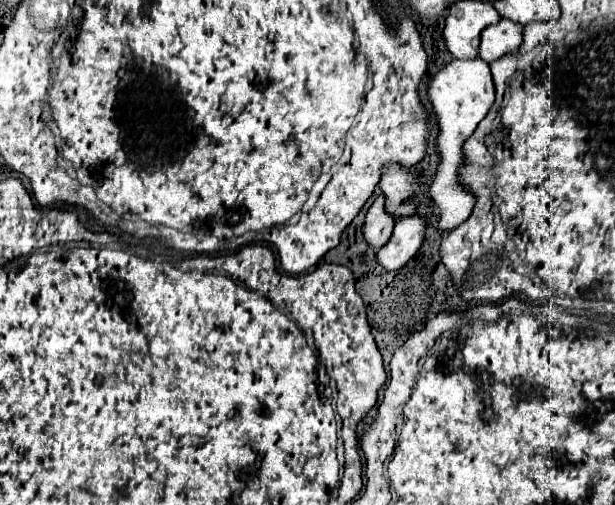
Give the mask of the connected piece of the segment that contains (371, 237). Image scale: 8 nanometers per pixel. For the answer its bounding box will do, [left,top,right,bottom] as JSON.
[362,196,394,250]

